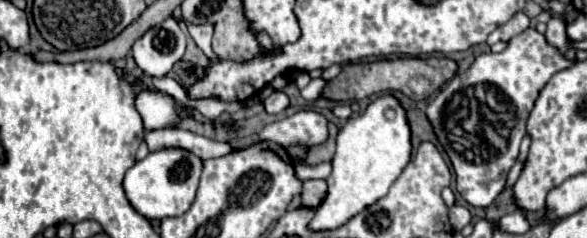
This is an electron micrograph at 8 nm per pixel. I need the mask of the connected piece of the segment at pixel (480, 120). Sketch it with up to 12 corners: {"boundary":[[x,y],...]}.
{"boundary":[[529,27],[479,55],[425,109],[485,209],[505,189],[527,117],[571,67]]}

